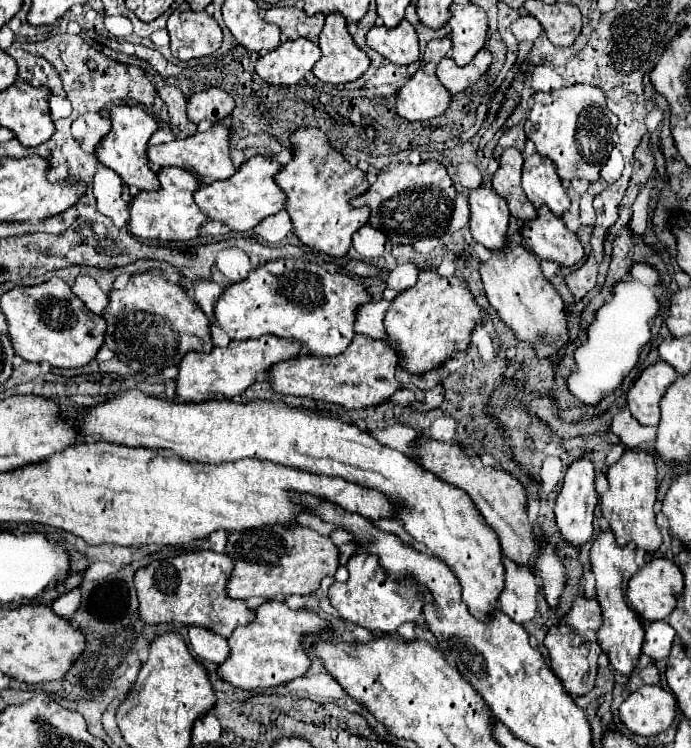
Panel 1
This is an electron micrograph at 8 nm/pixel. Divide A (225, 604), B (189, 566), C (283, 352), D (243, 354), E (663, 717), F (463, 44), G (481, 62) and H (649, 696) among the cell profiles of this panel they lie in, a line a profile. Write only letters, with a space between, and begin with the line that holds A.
A B
C D
E H
F
G

